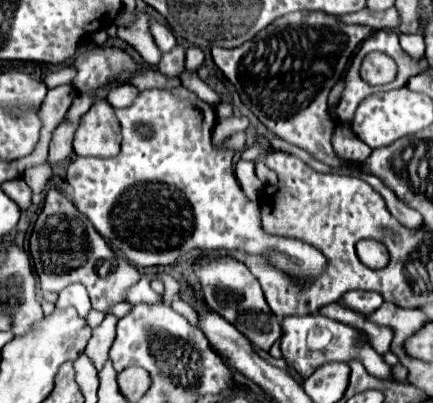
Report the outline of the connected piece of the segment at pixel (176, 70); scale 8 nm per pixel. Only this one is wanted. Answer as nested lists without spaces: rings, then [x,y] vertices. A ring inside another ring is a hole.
[[[176,46],[176,50],[162,54],[158,70],[168,78],[178,78],[184,72],[184,48]]]

